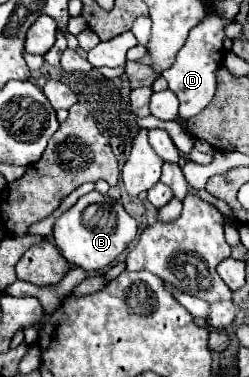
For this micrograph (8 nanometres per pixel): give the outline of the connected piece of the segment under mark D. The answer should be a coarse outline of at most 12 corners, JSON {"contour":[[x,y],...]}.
{"contour":[[206,16],[162,72],[196,116],[216,92],[224,20]]}

